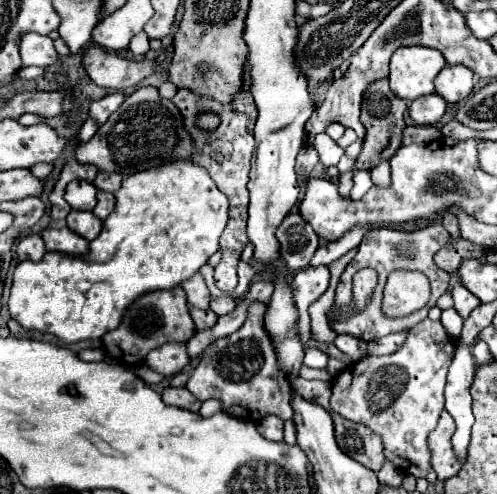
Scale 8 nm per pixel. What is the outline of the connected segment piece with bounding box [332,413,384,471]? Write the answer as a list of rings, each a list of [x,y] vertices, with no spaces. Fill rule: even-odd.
[[[332,413],[334,419],[334,435],[338,447],[364,467],[378,471],[384,463],[384,453],[382,453],[382,439],[374,435],[368,427],[352,423],[336,413]]]

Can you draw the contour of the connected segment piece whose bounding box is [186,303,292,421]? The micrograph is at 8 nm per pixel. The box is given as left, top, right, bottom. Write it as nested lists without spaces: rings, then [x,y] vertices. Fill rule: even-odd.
[[[252,303],[246,323],[236,333],[214,341],[202,353],[186,385],[198,401],[220,399],[226,413],[248,417],[250,421],[260,421],[266,415],[292,419],[292,391],[284,375],[280,375],[280,367],[276,367],[276,351],[272,351],[272,339],[268,339],[268,331],[264,331],[264,311],[264,303]]]

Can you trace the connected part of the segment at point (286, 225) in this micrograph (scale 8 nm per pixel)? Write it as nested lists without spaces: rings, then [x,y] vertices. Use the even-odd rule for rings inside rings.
[[[300,213],[286,215],[284,223],[280,223],[280,229],[276,229],[276,239],[280,243],[280,255],[294,271],[308,267],[312,255],[318,249],[318,235],[300,217]],[[302,235],[312,235],[312,239],[302,239]]]

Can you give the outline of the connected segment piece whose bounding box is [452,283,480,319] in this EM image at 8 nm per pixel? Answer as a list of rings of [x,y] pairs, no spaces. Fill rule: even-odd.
[[[456,283],[454,287],[452,287],[452,297],[454,297],[454,309],[460,313],[460,317],[468,317],[470,315],[470,311],[474,309],[474,307],[478,307],[480,305],[480,301],[476,299],[476,295],[472,295],[468,289],[464,289],[464,285],[462,283]]]

